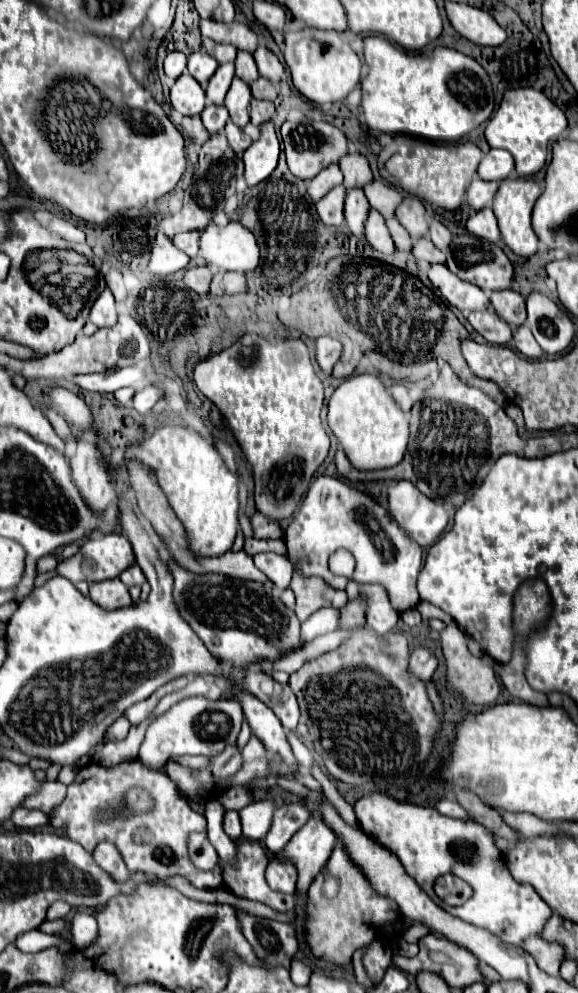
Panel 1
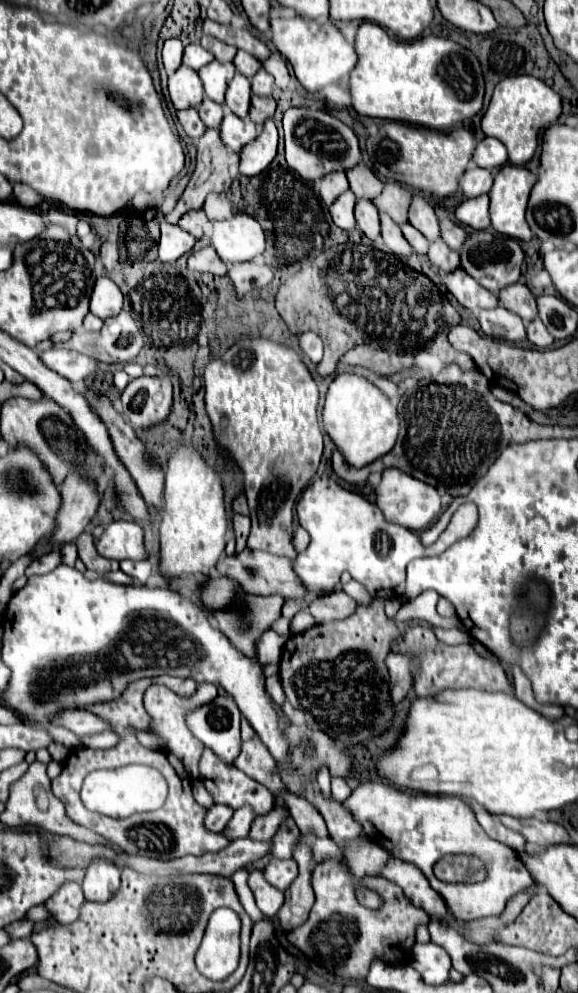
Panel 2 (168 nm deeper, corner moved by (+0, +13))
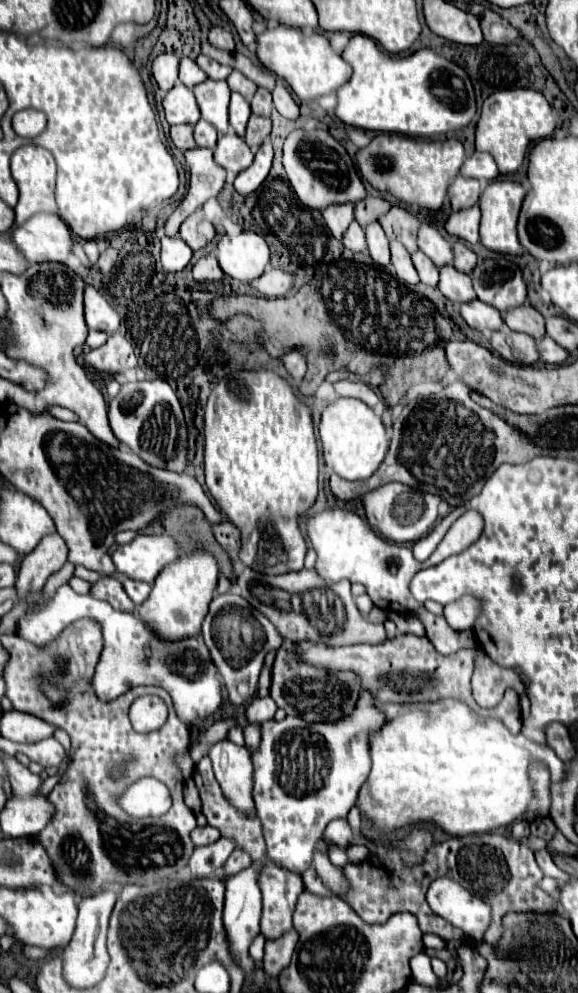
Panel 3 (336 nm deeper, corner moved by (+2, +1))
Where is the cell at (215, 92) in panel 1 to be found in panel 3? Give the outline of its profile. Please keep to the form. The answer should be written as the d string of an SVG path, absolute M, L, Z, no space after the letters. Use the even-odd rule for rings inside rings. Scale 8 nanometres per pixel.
M206 79L204 83L196 85L194 89L202 119L208 119L210 125L218 133L228 131L228 103L230 103L230 89L226 81L212 81Z

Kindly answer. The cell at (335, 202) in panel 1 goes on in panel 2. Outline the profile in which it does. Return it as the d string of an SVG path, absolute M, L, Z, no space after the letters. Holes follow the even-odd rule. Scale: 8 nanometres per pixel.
M344 191L344 195L340 195L330 207L330 215L334 219L334 223L342 229L352 229L356 227L356 221L354 221L354 203L356 203L356 197L352 195L352 191Z

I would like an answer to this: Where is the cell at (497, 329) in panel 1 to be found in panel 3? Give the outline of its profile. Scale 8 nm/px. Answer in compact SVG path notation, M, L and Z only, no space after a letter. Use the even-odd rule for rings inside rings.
M500 329L492 333L492 347L498 355L516 365L534 365L540 355L536 349L536 341L530 335L514 333L510 329Z

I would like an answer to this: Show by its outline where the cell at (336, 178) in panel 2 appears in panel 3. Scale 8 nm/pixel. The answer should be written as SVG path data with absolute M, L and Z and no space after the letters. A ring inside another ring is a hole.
M352 203L332 205L322 211L322 217L324 217L328 229L332 231L332 235L336 239L342 239L342 235L346 233L346 227L354 221L354 205Z

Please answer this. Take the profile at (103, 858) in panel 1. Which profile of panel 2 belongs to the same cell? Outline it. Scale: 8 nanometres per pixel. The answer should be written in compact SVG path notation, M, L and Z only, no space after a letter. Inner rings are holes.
M108 857L92 859L86 877L82 881L82 891L88 901L108 901L120 887L120 867Z

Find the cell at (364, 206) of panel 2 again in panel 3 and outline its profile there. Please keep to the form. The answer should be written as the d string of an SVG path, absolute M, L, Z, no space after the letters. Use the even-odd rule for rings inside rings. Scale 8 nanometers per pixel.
M372 223L366 227L366 241L368 241L368 251L374 263L380 267L388 267L390 265L390 247L388 247L388 239L380 223Z

